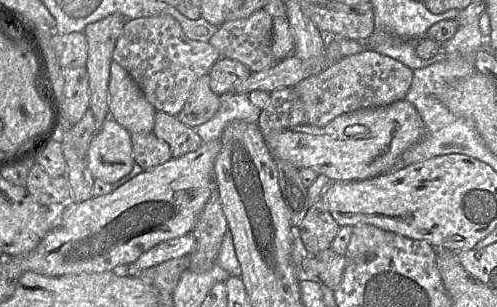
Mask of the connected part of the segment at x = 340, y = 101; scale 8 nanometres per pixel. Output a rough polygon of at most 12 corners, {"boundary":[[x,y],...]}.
{"boundary":[[371,49],[295,90],[306,124],[404,100],[414,71]]}

